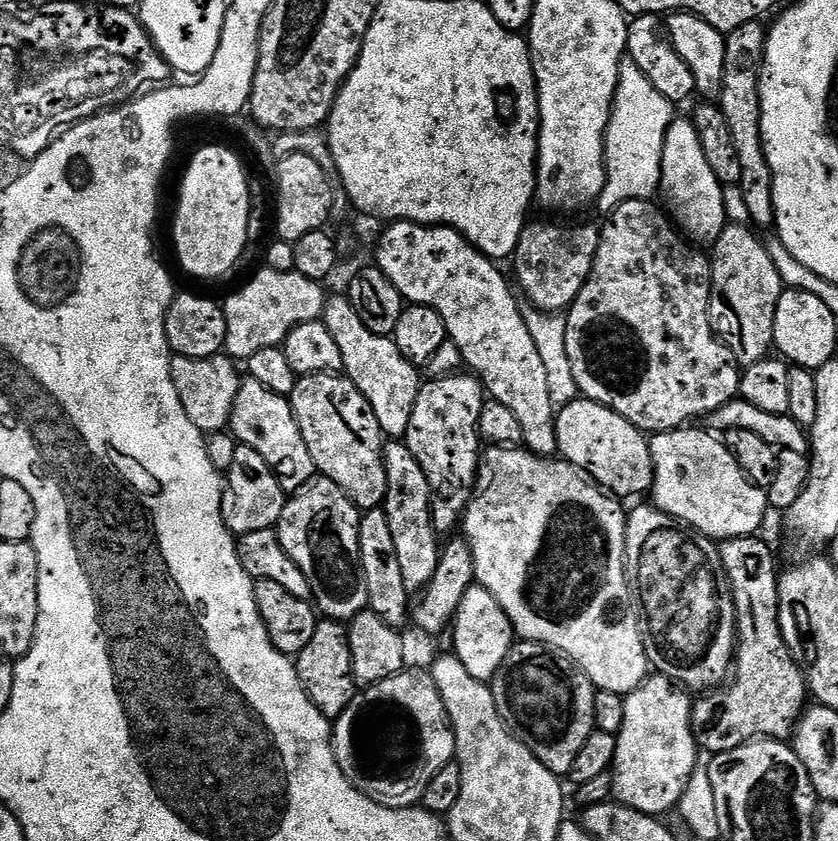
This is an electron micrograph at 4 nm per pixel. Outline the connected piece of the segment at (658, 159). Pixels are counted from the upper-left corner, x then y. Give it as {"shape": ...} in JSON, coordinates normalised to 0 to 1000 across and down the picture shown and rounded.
{"shape":[[[748,69],[741,71],[735,115],[730,122],[730,139],[726,141],[726,155],[721,159],[721,203],[726,207],[726,215],[721,219],[721,225],[714,239],[714,247],[717,247],[721,254],[729,254],[737,245],[742,245],[742,240],[752,240],[753,238],[778,238],[779,234],[786,229],[788,208],[790,207],[790,178],[795,169],[795,157],[804,141],[804,134],[802,133],[804,133],[802,122],[795,117],[790,117],[790,112],[785,112],[785,107],[780,107],[780,102],[776,102],[776,93],[771,93],[771,88],[766,88],[766,83],[761,83],[761,78],[757,73]]]}

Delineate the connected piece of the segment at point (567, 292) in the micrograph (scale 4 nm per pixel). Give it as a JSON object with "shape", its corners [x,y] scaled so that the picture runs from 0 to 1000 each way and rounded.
{"shape":[[[635,266],[626,270],[624,278],[613,301],[616,309],[616,333],[621,337],[619,346],[630,351],[629,360],[634,365],[644,367],[646,371],[672,372],[681,366],[690,354],[695,340],[702,334],[702,327],[706,323],[709,307],[714,302],[714,288],[716,287],[716,271],[706,266]]]}

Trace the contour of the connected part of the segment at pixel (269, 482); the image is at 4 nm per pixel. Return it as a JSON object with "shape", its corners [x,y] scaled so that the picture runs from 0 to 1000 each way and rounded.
{"shape":[[[283,527],[279,535],[279,554],[274,554],[270,564],[265,592],[265,616],[277,636],[285,640],[303,635],[303,630],[329,628],[337,616],[340,598],[340,583],[317,545],[313,545],[308,535],[298,535],[298,530]]]}

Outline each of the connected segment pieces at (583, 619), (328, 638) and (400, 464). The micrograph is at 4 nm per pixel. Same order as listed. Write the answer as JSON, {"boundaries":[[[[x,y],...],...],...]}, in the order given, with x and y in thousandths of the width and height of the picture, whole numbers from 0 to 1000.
{"boundaries":[[[[624,530],[599,533],[591,539],[592,553],[587,556],[587,567],[582,571],[582,580],[574,579],[558,598],[551,620],[551,637],[557,642],[568,679],[567,693],[579,699],[604,725],[611,741],[612,753],[622,762],[636,761],[638,766],[648,766],[681,785],[692,798],[698,799],[706,817],[712,820],[728,820],[739,828],[748,828],[768,812],[776,803],[773,779],[768,772],[768,755],[764,751],[761,724],[757,717],[754,700],[749,697],[749,681],[745,679],[745,624],[747,622],[746,605],[740,605],[741,596],[722,587],[710,574],[703,573],[677,547],[655,545],[631,537]]],[[[383,736],[375,749],[375,759],[370,759],[365,773],[352,781],[351,788],[356,806],[377,843],[393,854],[408,850],[427,822],[426,811],[420,805],[414,746],[403,737]]],[[[481,526],[459,527],[458,558],[463,565],[463,581],[456,600],[461,616],[465,621],[465,631],[470,640],[470,650],[475,658],[475,669],[480,678],[480,688],[484,692],[488,706],[500,706],[518,687],[527,655],[523,634],[516,624],[516,603],[513,602],[513,573],[499,554],[499,545],[489,540],[486,528]]]]}

